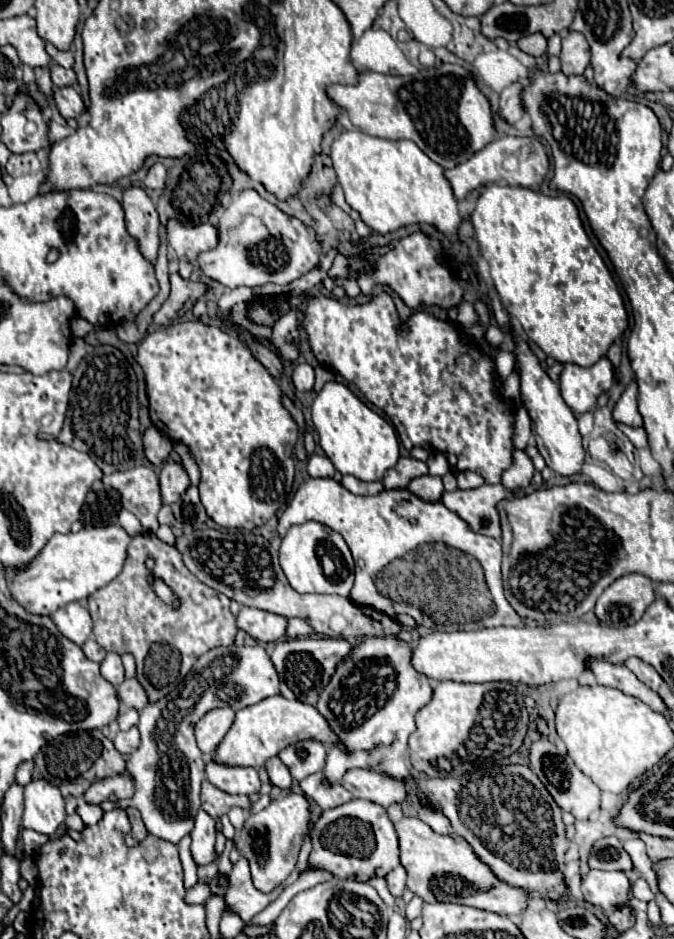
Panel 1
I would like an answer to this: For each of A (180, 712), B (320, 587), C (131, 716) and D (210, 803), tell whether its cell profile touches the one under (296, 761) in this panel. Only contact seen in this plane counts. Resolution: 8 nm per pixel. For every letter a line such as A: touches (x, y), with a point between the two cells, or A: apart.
A: apart
B: apart
C: apart
D: apart

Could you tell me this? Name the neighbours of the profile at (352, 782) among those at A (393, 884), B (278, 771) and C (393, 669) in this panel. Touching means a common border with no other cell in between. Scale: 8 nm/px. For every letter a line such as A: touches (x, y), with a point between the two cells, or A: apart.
A: apart
B: apart
C: touches (372, 771)

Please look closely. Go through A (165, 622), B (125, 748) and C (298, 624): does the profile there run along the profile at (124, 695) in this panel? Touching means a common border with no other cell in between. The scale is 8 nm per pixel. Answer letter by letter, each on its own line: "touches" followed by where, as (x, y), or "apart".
A: touches (143, 689)
B: apart
C: apart

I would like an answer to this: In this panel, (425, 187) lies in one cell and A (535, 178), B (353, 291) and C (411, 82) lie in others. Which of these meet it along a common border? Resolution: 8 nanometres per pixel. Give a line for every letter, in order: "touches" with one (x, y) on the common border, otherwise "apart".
A: touches (450, 185)
B: apart
C: touches (401, 139)

